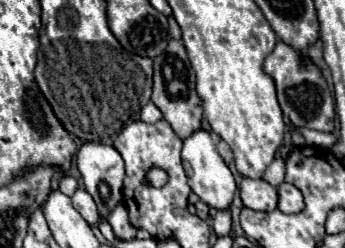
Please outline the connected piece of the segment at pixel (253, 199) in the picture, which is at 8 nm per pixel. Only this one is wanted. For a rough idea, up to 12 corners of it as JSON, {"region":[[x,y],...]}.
{"region":[[244,178],[244,206],[270,212],[278,208],[278,188],[266,180]]}

